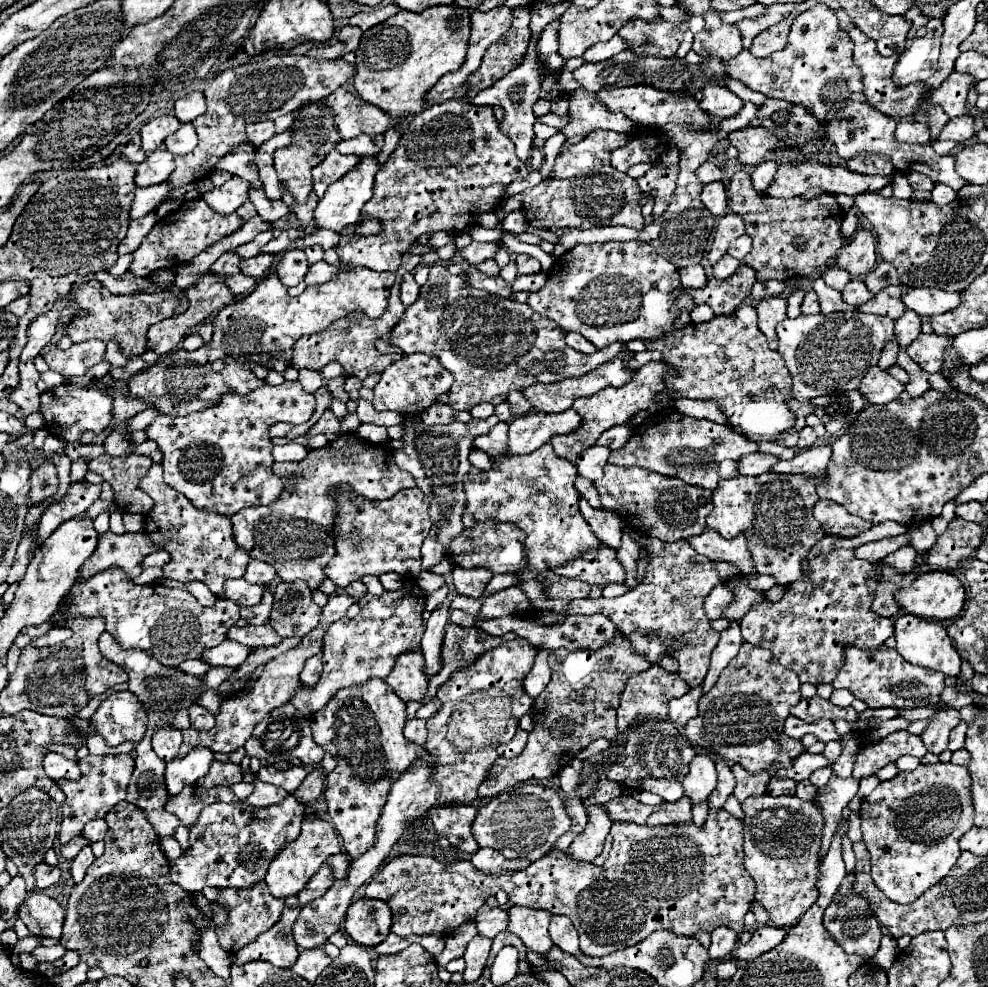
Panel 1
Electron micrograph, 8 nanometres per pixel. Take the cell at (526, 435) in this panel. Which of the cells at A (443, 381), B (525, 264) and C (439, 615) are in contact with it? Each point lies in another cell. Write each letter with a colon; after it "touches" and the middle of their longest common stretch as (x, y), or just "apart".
A: apart
B: apart
C: apart

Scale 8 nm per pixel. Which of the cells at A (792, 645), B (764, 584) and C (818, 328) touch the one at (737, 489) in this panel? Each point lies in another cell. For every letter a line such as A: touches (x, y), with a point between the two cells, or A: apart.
A: touches (793, 581)
B: touches (767, 575)
C: apart

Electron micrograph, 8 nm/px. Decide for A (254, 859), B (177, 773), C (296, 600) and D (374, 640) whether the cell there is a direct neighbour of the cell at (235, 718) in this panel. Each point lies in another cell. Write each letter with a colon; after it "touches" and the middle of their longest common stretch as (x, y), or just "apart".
A: apart
B: touches (194, 748)
C: touches (317, 623)
D: touches (327, 629)

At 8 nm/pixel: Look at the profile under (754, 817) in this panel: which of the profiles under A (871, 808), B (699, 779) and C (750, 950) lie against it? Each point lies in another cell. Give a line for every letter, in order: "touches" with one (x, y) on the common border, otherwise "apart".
A: apart
B: apart
C: touches (776, 926)

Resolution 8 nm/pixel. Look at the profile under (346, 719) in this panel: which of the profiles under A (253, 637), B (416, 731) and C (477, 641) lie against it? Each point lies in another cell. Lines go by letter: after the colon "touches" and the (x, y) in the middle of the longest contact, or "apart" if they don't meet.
A: apart
B: touches (407, 737)
C: touches (406, 711)

